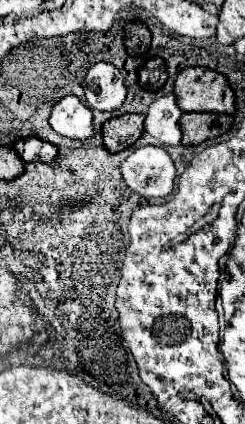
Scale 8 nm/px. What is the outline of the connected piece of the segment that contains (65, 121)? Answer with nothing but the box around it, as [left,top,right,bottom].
[50,94,92,140]

